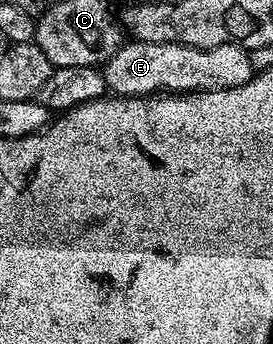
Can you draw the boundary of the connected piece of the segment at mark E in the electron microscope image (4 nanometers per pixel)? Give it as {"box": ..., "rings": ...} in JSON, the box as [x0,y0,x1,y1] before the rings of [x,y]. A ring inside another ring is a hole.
{"box":[102,41,254,98],"rings":[[[125,41],[118,52],[110,61],[102,67],[105,87],[113,95],[122,98],[146,98],[165,94],[199,94],[201,90],[225,90],[226,88],[238,88],[249,82],[254,69],[251,66],[249,51],[243,46],[234,44],[222,44],[218,48],[203,50],[186,44],[174,44],[173,42],[137,42]]]}

